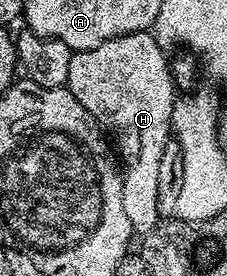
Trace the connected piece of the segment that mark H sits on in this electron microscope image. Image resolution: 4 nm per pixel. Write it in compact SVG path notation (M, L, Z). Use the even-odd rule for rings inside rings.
M147 31L110 38L94 50L73 52L70 58L66 86L99 122L118 153L124 173L122 207L136 234L154 230L162 220L158 210L158 166L170 139L172 107L178 99L170 56L164 52L155 35Z

